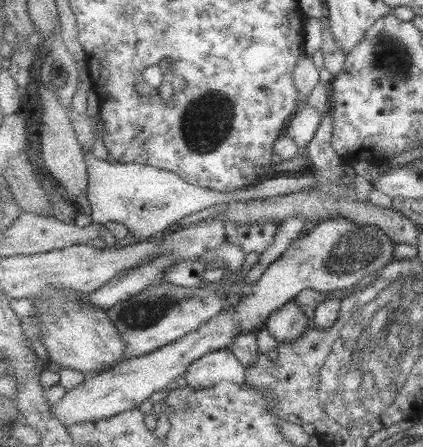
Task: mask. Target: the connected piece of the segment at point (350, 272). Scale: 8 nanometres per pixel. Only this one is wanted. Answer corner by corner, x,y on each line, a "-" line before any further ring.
344,217
324,220
313,231
290,244
278,260
268,266
252,292
242,295
234,308
226,307
219,317
212,318
180,341
139,358
124,359
111,370
89,376
82,385
67,391
62,399
52,404
50,410
64,426
74,428
82,422
110,419
139,408
154,392
168,390
178,376
184,376
191,364
206,354
228,349
238,332
256,333
268,323
273,313
295,301
304,290
310,288
328,294
334,290
357,289
358,283
366,276
384,269
395,259
394,245
391,237
380,228
376,231
375,226
360,225

